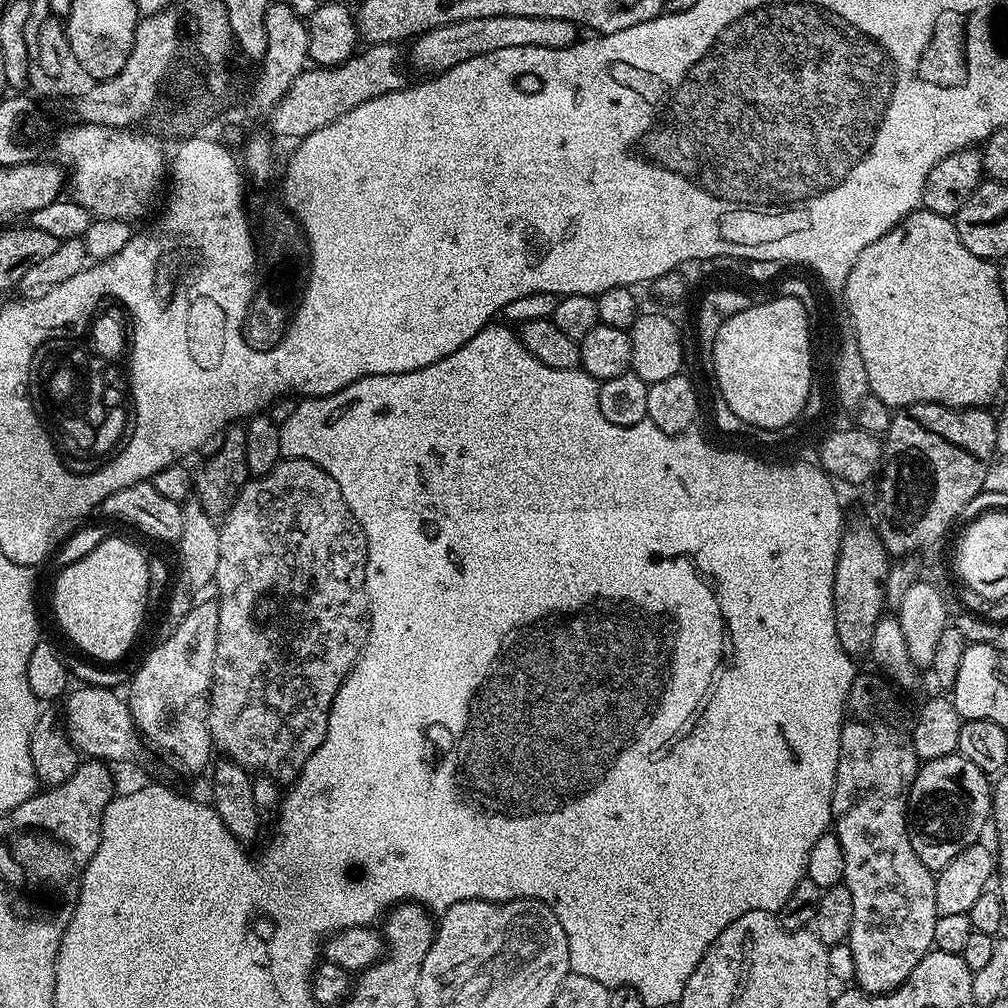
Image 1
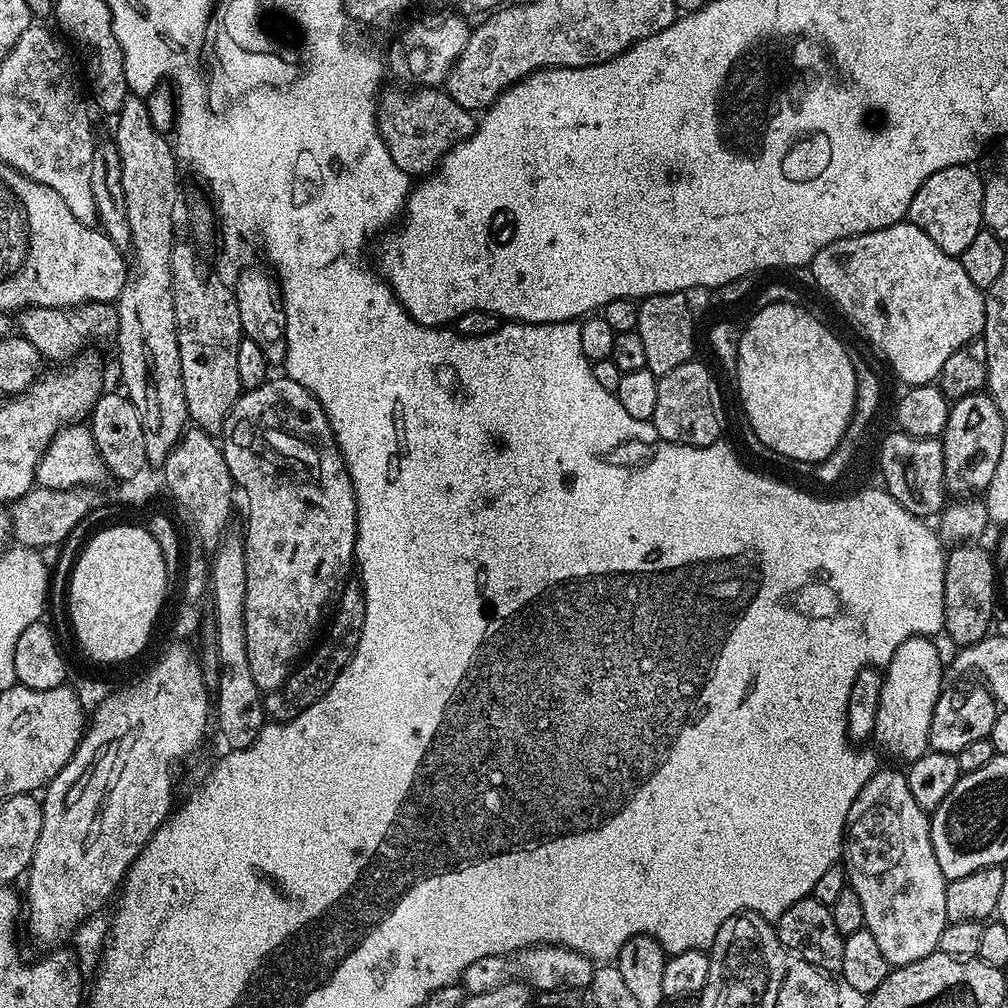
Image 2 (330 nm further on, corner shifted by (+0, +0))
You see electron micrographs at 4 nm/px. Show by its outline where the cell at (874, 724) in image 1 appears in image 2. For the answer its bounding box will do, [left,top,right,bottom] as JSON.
[842,767,949,968]

